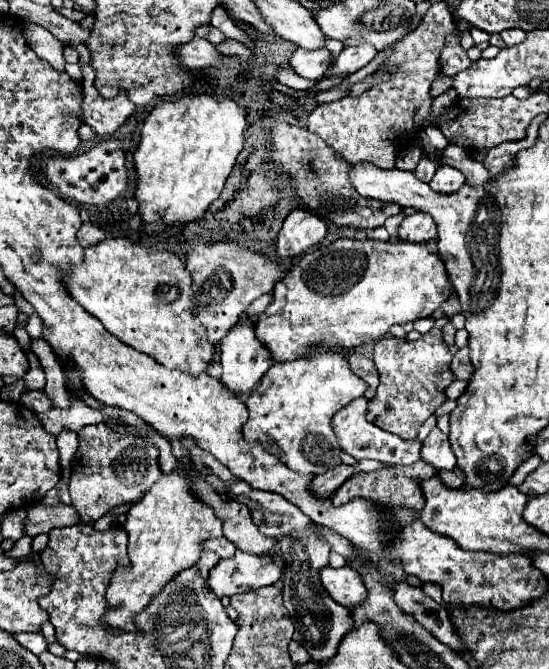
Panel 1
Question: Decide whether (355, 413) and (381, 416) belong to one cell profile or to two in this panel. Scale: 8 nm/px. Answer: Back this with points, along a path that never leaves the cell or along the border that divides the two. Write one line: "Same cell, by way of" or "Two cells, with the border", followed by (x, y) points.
Two cells, with the border (368, 401), (366, 408), (367, 421), (377, 425), (383, 431), (388, 431), (401, 437), (401, 439), (411, 440), (417, 438)

